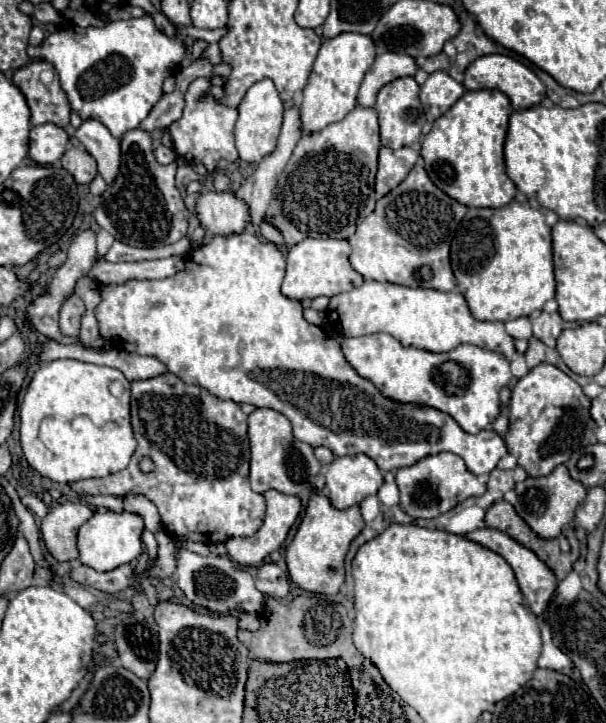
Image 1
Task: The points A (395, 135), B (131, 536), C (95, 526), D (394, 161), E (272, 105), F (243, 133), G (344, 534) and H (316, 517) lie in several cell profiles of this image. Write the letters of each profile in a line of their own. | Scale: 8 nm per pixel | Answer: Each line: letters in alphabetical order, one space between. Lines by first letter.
A
B C
D
E F
G H

